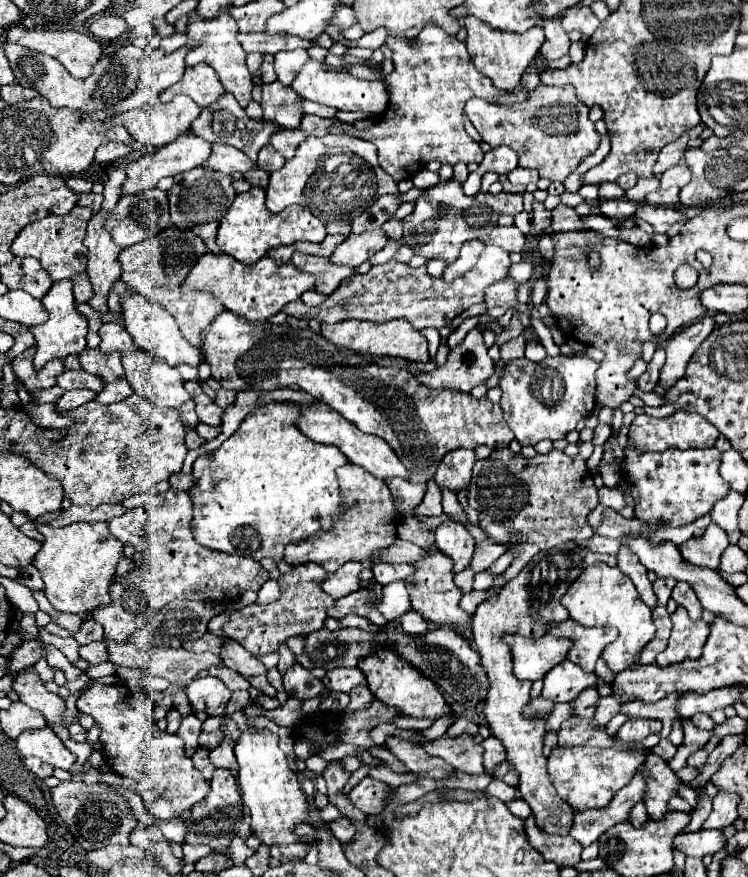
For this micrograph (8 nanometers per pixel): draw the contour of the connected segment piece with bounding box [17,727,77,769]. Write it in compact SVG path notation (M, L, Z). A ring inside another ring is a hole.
M49 727L21 733L21 737L17 737L17 749L25 757L35 755L59 769L71 769L77 761L77 757L63 745L63 741Z

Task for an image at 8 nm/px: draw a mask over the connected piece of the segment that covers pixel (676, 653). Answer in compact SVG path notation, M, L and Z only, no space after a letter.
M683 607L671 615L673 631L669 637L669 645L663 653L657 655L657 665L673 665L681 663L683 659L697 659L703 651L703 645L709 635L709 625L705 621L691 621Z

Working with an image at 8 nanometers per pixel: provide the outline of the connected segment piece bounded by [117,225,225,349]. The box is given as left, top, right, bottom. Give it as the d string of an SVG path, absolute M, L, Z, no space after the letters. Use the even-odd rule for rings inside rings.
M171 225L163 229L159 235L149 237L149 241L141 241L135 243L133 247L125 247L117 257L123 271L121 279L127 285L131 285L137 293L165 307L175 317L187 341L193 341L199 349L201 349L201 341L199 341L201 331L207 329L209 321L213 321L213 317L225 309L221 303L215 303L207 291L187 291L183 287L185 277L193 269L193 261L197 261L205 253L207 247L203 239L193 233L193 229L179 229Z

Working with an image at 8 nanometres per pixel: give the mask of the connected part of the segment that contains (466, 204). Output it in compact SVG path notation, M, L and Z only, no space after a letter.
M455 179L437 183L435 187L427 189L415 203L415 211L403 219L405 243L413 249L427 245L427 259L445 259L447 263L453 263L457 259L461 245L467 239L489 235L497 225L499 215L517 215L523 211L523 195L501 191L499 195L477 193L473 197L467 197L461 189L461 183Z

